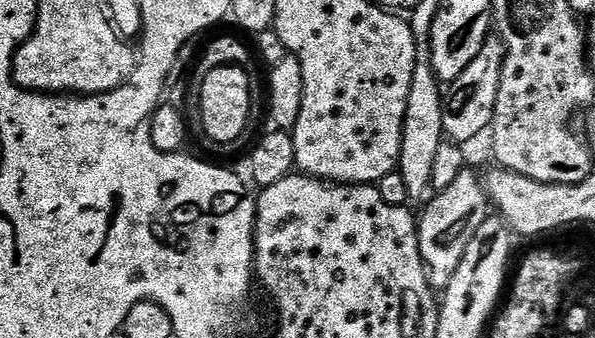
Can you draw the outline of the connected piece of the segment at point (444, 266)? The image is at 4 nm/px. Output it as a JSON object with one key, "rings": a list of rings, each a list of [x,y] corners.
{"rings":[[[472,170],[461,172],[459,178],[447,186],[447,190],[437,192],[434,197],[433,201],[430,199],[424,205],[425,213],[420,213],[417,237],[421,260],[427,269],[427,279],[434,289],[443,290],[451,282],[455,270],[459,270],[467,246],[471,246],[479,230],[486,227],[488,220],[485,219],[491,211],[491,201],[482,177],[477,177]]]}

